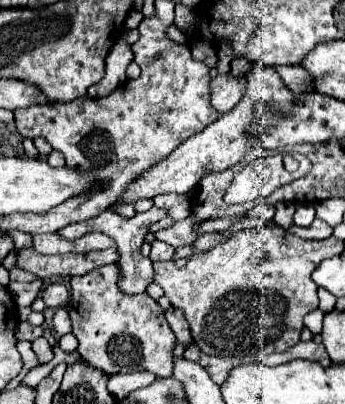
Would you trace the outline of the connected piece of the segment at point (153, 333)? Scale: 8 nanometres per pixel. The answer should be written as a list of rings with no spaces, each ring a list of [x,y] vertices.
[[[104,265],[98,267],[86,275],[72,277],[72,291],[70,291],[70,303],[66,305],[66,311],[72,319],[72,333],[78,339],[78,353],[84,361],[88,361],[92,367],[116,375],[116,373],[136,373],[136,371],[150,371],[156,377],[170,377],[172,365],[174,365],[174,347],[176,337],[164,317],[164,309],[154,301],[148,293],[138,295],[122,295],[122,289],[118,287],[118,265]]]

